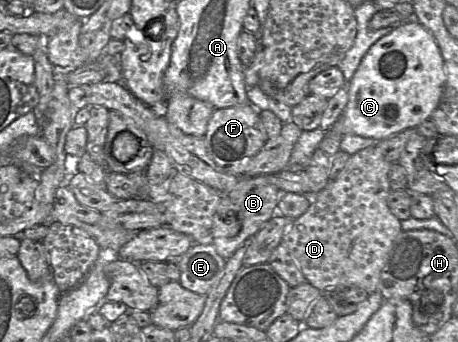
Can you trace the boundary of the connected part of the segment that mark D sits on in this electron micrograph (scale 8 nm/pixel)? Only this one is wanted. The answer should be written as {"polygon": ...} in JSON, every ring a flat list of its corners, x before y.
{"polygon":[[375,145,351,155,339,177,334,181,329,181,328,184,314,196,309,196,311,197,309,208,301,216,295,218,284,233,281,243,287,248,290,256,304,275,306,282,319,291,322,292,328,288,337,286,354,286,365,290,369,295,377,291,381,271,386,264,393,242,402,232,401,221,391,213,388,207,388,196,390,194,389,173,392,164,393,163,389,163,382,157]]}

